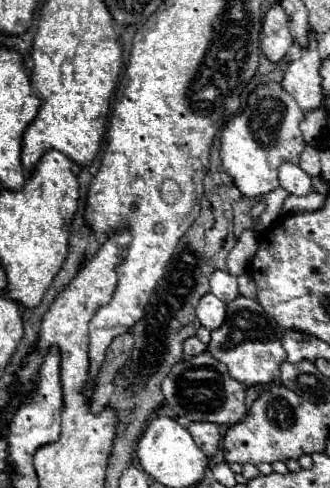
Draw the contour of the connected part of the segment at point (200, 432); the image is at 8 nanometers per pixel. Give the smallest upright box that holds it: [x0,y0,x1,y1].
[187,421,221,457]

